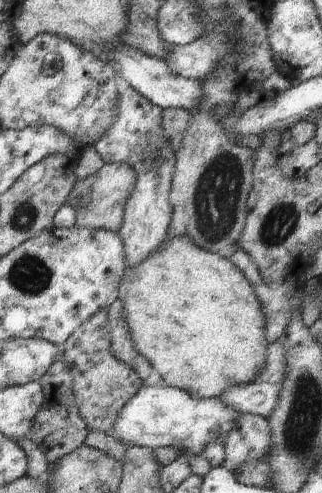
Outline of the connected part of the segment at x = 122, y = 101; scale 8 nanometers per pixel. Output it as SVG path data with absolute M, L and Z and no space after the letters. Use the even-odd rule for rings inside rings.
M129 86L117 99L117 116L113 127L109 127L94 146L105 162L127 163L129 167L137 167L137 191L133 191L133 199L125 203L125 227L117 231L123 241L123 257L127 267L139 265L143 259L160 250L161 243L168 237L172 221L173 209L169 195L176 155L165 136L163 117L164 110L161 107Z

